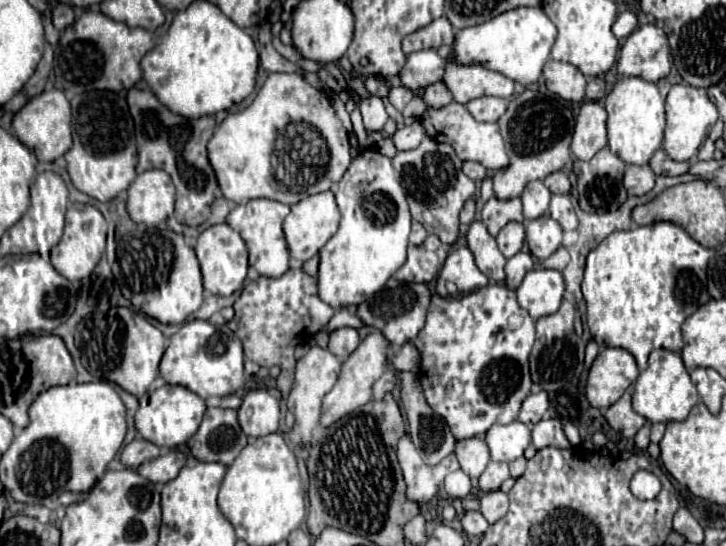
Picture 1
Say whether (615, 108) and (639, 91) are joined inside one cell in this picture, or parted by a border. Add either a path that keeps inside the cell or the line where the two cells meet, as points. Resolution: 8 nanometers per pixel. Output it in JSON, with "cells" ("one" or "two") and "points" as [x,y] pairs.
{"cells":"one","points":[[631,107]]}

